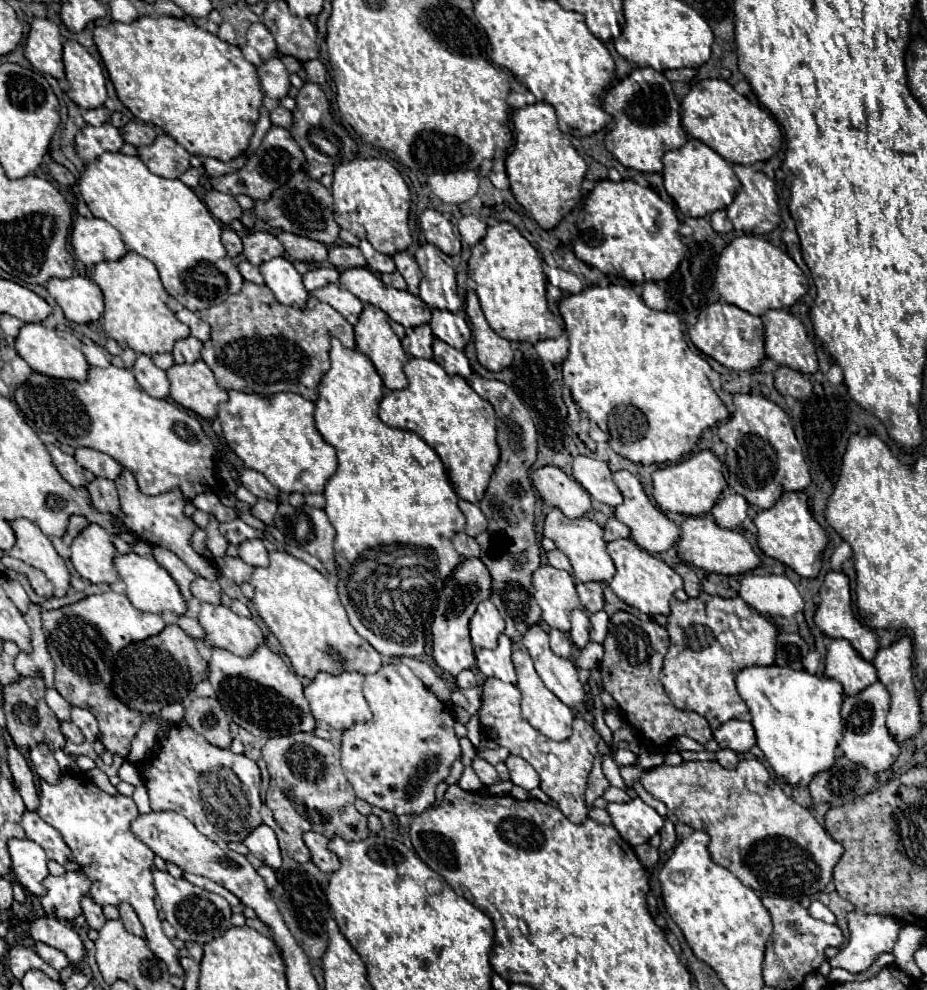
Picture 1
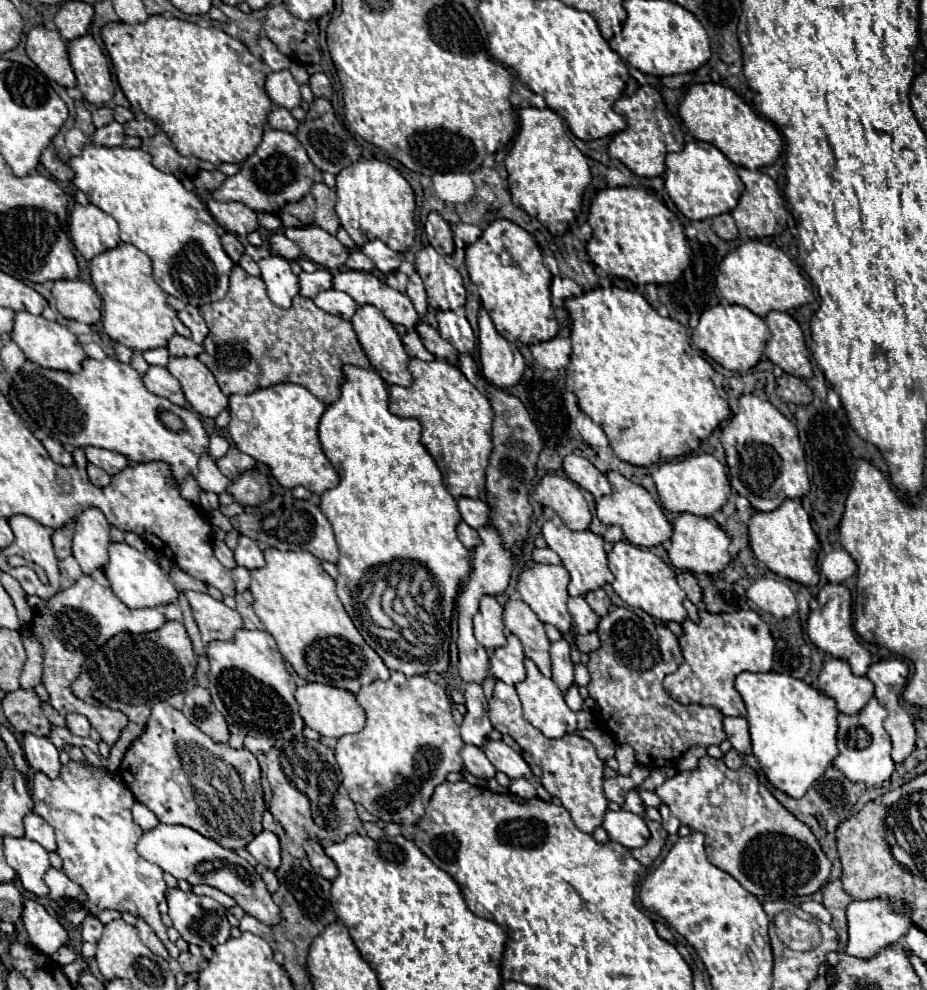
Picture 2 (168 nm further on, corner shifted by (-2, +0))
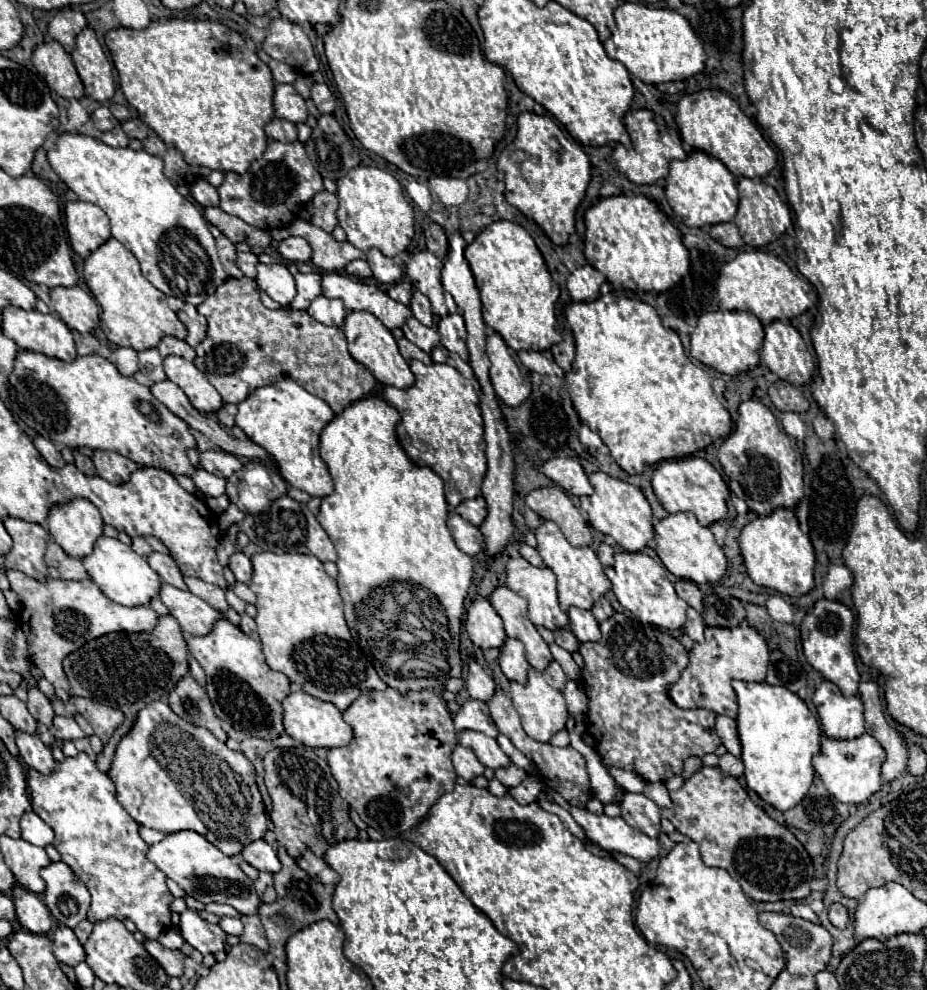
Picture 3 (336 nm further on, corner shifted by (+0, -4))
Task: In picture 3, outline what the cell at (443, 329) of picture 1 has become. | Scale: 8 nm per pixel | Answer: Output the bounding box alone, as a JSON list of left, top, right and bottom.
[439,315,467,361]

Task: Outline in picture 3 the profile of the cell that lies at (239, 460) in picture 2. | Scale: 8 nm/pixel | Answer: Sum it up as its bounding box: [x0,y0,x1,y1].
[201,451,241,477]

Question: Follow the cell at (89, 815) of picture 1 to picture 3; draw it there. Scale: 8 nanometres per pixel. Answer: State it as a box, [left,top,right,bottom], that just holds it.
[29,753,173,939]

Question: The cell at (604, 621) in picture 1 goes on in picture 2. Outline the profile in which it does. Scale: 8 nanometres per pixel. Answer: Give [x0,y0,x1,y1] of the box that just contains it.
[575,631,599,653]

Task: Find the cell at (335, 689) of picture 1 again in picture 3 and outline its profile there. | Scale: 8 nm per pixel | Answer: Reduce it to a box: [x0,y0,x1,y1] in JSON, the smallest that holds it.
[283,691,353,747]

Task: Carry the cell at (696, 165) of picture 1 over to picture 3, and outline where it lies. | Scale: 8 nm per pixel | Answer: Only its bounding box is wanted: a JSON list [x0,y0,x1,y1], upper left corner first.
[665,151,739,227]

